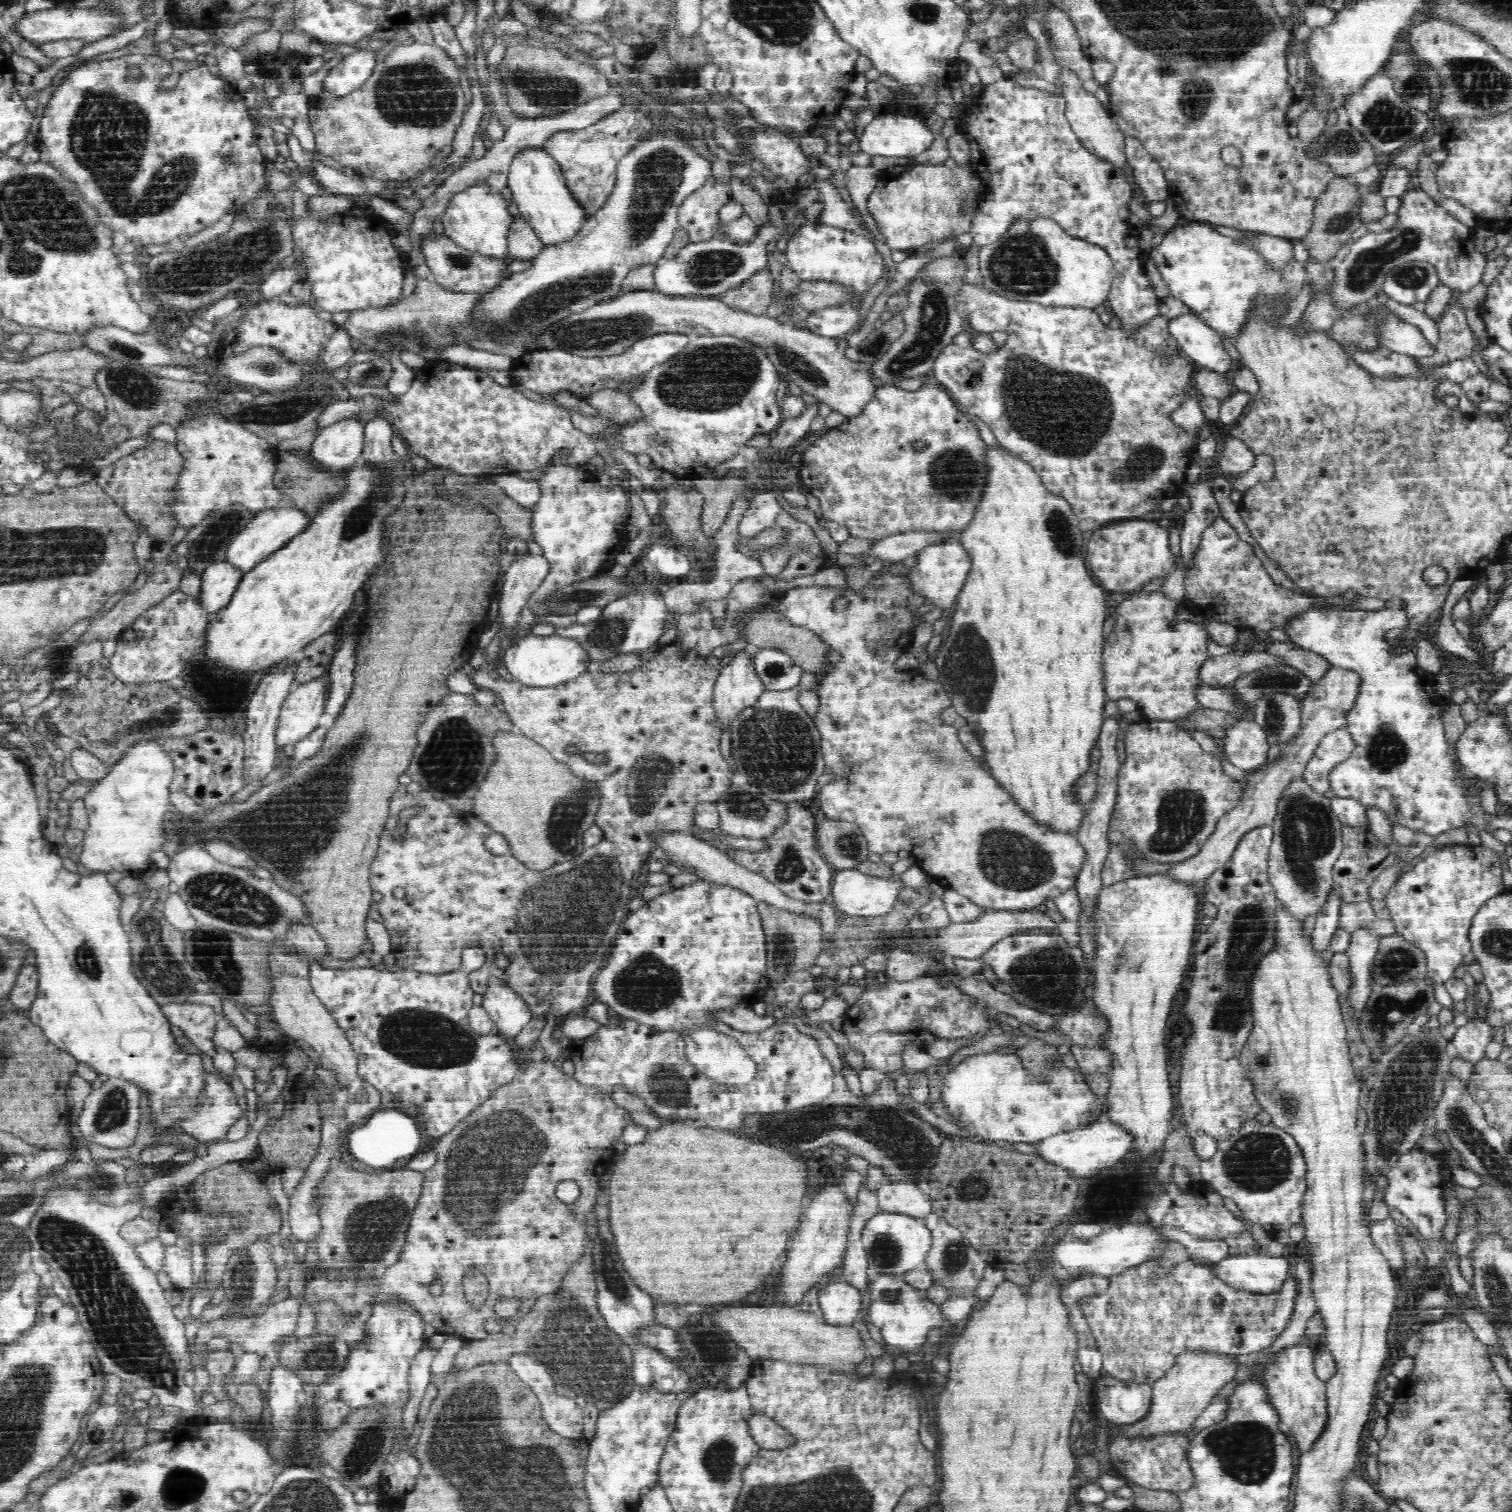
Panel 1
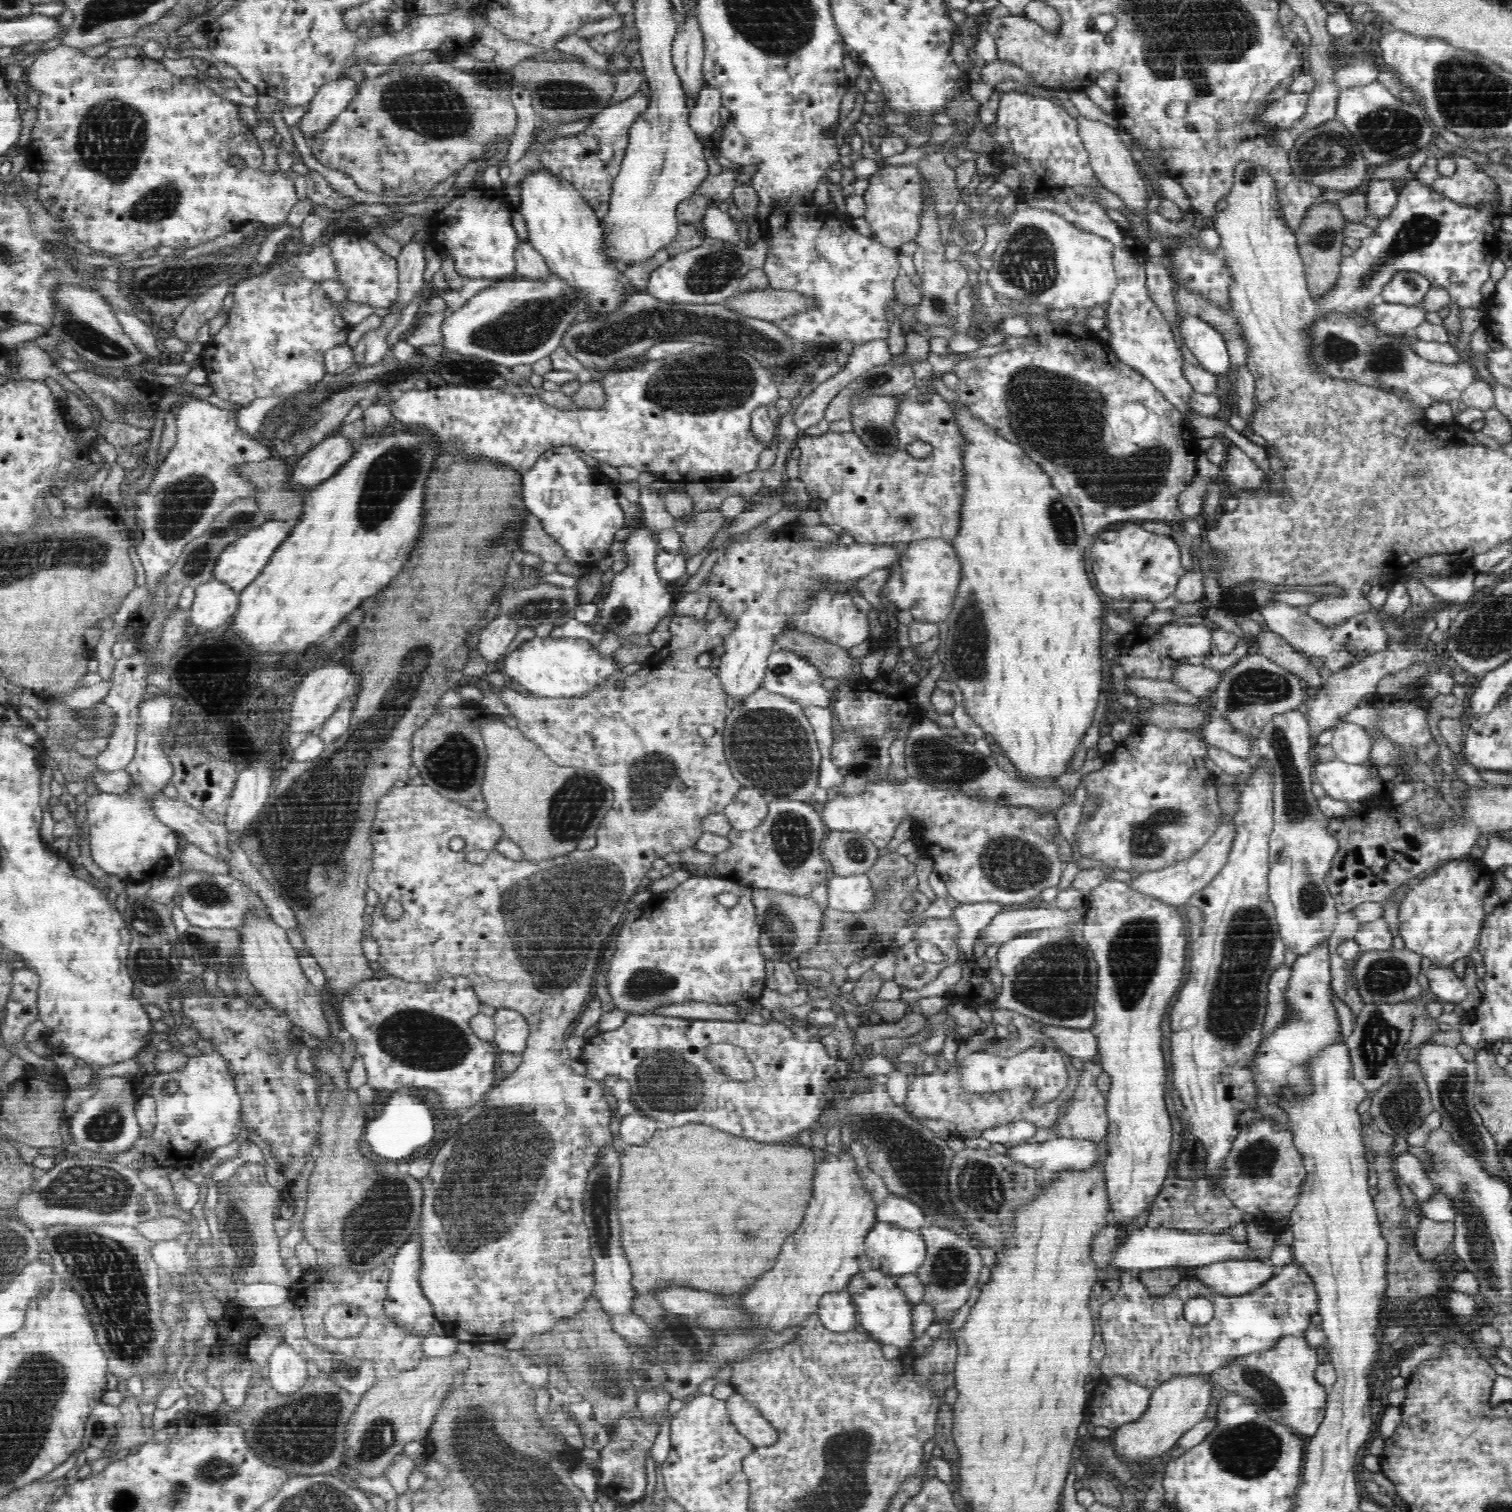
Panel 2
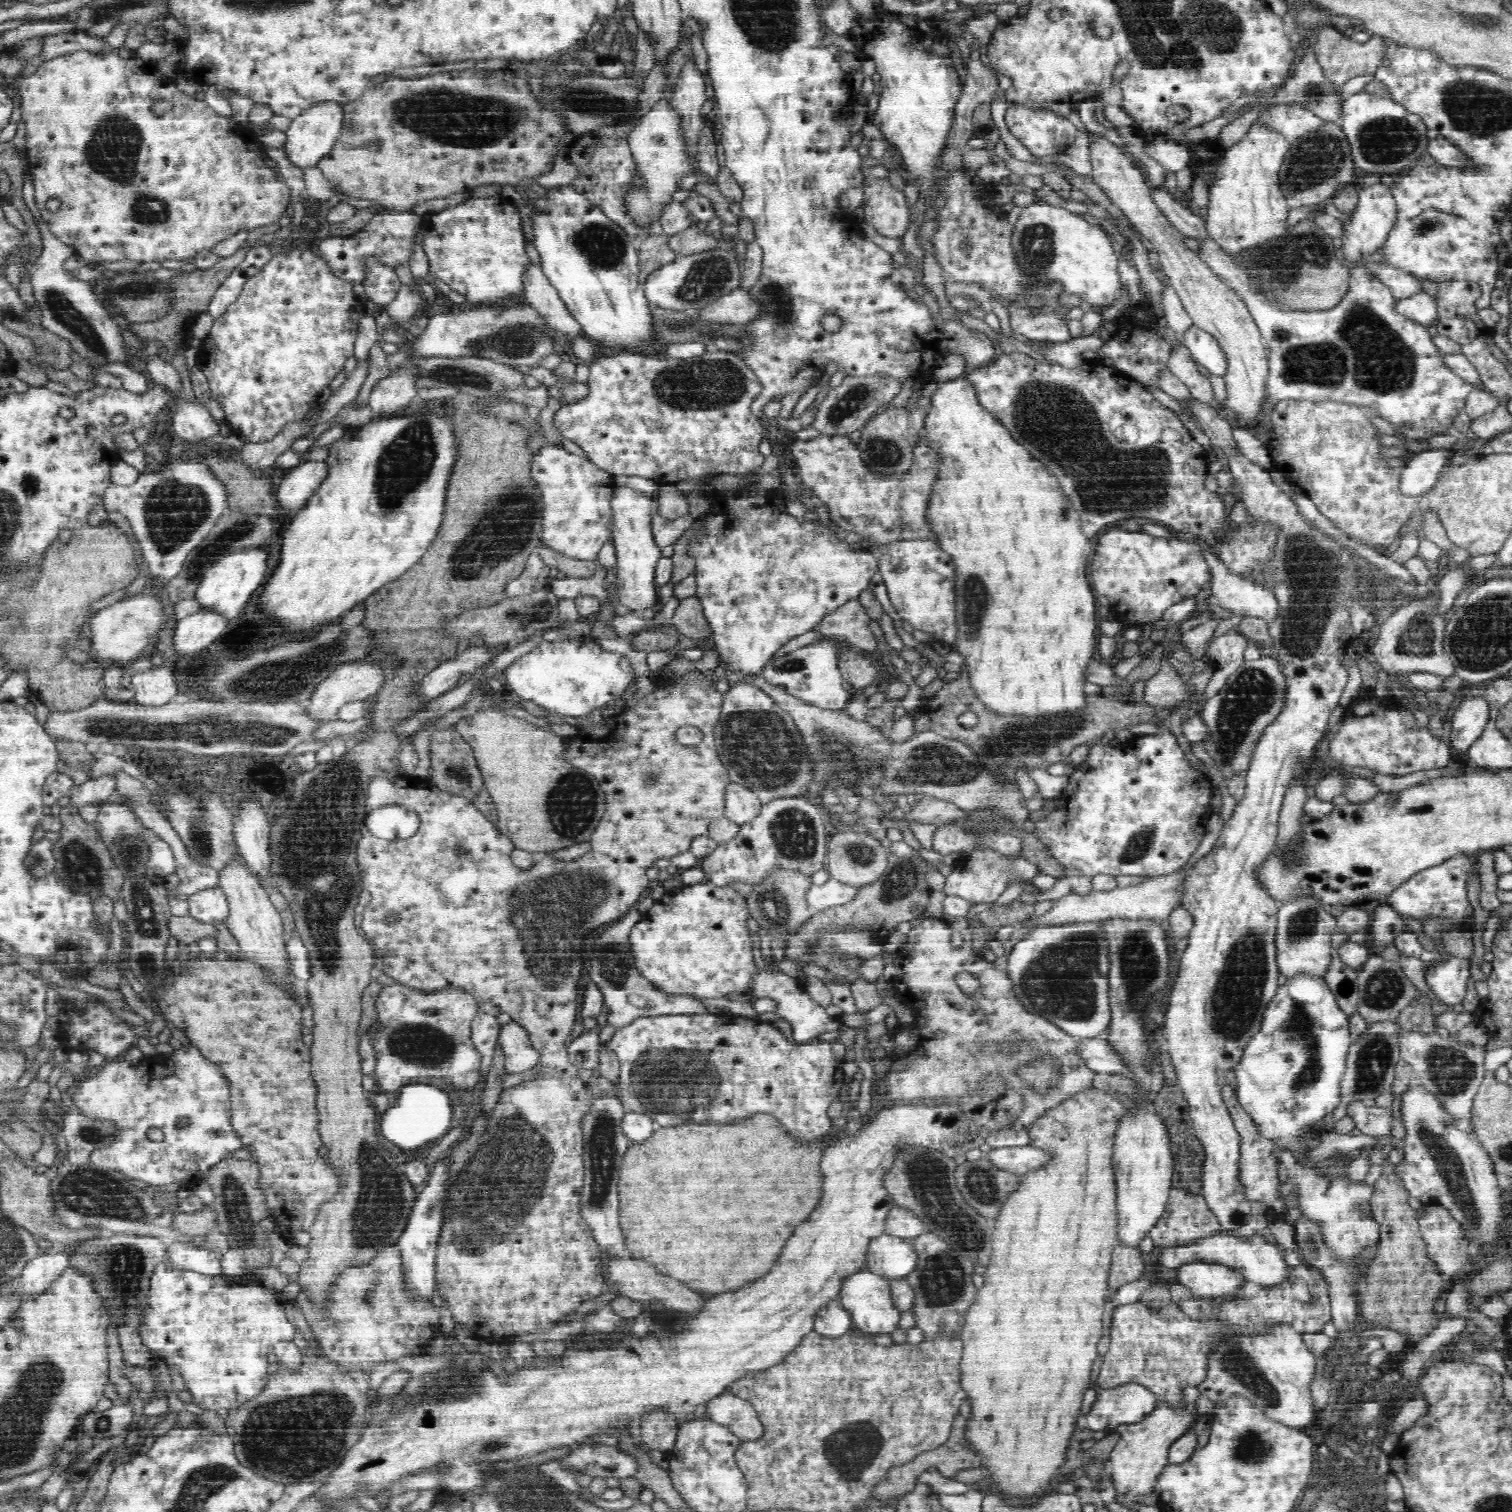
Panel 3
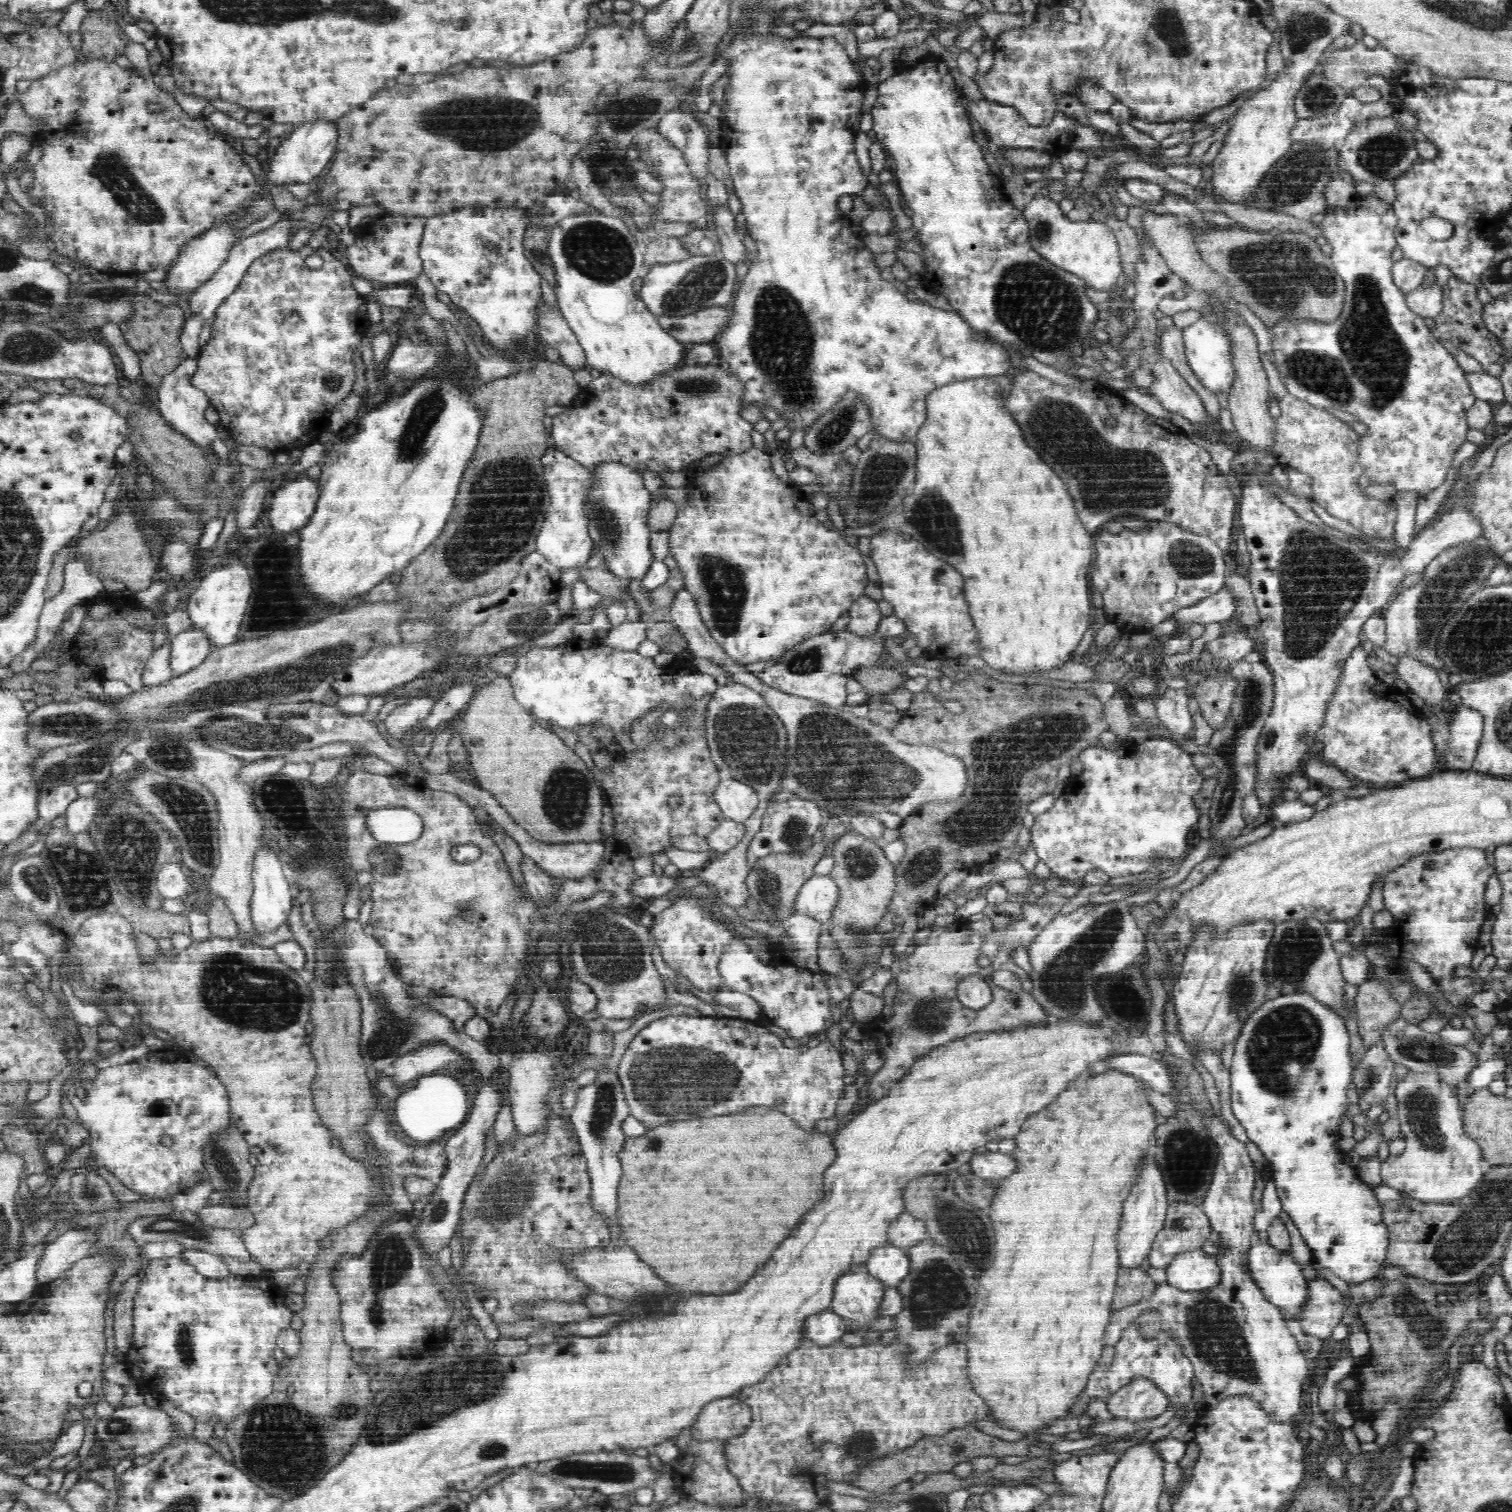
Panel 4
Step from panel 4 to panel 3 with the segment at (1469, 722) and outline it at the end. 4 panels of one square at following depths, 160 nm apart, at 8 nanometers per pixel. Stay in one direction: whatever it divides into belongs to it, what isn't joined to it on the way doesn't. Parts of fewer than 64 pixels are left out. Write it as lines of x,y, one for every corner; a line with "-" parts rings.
1464,698
1451,717
1448,745
1458,754
1468,753
1468,748
1483,732
1488,720
1489,706
1485,698

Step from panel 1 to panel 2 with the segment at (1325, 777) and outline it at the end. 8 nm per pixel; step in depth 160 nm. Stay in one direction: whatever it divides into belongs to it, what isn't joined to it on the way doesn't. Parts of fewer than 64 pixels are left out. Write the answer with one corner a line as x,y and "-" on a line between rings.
1360,721
1340,722
1336,725
1332,740
1329,742
1336,758
1348,764
1360,764
1371,752
1371,742
1365,727

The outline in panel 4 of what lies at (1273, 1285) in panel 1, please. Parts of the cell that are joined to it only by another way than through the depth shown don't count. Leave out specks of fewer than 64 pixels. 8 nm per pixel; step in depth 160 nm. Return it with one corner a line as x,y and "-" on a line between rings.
1201,1249
1177,1254
1165,1272
1168,1285
1187,1294
1211,1290
1223,1280
1216,1257

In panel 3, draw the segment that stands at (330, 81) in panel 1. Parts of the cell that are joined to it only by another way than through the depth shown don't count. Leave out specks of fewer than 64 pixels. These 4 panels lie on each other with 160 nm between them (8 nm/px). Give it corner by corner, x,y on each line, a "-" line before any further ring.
333,100
318,103
308,110
304,110
285,132
287,139
283,148
285,148
288,160
302,170
316,167
321,157
330,152
333,145
336,144
337,137
340,136
343,128
343,116
342,104

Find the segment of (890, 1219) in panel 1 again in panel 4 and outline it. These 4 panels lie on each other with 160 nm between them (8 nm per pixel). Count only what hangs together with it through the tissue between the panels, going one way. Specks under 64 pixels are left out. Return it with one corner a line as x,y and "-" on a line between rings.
887,1243
874,1248
864,1266
884,1287
898,1287
911,1271
911,1259
907,1249

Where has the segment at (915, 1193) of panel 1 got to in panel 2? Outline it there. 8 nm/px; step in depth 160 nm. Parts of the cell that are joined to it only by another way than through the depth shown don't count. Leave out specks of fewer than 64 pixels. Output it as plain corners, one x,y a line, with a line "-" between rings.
889,1193
882,1202
876,1206
878,1221
887,1221
890,1224
898,1224
904,1229
920,1230
926,1222
926,1212
908,1197
896,1196

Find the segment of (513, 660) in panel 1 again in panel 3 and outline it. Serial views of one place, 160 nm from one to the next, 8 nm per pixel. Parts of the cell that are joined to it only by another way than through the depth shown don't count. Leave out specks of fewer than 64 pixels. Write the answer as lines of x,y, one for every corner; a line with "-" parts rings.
572,640
542,641
527,654
518,657
502,672
506,676
507,684
511,688
511,696
518,702
532,700
549,712
557,712
564,718
567,716
584,716
595,708
601,708
608,702
620,696
634,678
634,668
625,656
604,651
596,640
576,644

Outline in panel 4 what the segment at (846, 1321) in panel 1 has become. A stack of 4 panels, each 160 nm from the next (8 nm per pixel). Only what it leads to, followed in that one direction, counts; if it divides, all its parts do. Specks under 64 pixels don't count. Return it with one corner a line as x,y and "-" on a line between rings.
828,1309
807,1317
804,1338
816,1342
816,1345
830,1345
841,1339
850,1329
845,1318

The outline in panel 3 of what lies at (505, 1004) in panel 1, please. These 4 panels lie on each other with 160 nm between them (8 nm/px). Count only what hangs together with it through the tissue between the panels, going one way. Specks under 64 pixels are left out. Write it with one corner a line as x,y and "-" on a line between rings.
515,1021
501,1027
498,1044
505,1054
504,1068
508,1075
530,1073
539,1060
528,1031

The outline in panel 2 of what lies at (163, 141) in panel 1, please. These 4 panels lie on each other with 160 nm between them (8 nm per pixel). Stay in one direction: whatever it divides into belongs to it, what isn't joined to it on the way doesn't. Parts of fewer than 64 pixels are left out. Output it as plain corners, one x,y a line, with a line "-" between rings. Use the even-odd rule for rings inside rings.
58,45
54,49
40,52
36,57
26,62
24,80
32,90
38,90
39,104
37,105
36,124
31,132
30,143
24,148
27,155
27,166
32,168
40,177
40,195
55,198
54,204
48,206
50,212
62,215
63,222
72,223
76,235
82,244
86,244
99,254
119,255
124,253
141,253
150,248
170,246
175,250
185,250
200,246
205,242
212,242
217,236
226,232
239,230
242,224
251,220
258,220
267,225
281,226
285,223
288,214
296,202
294,182
284,171
264,171
264,153
259,147
259,142
249,126
242,124
238,116
238,106
234,102
220,98
204,84
186,86
182,80
168,71
160,61
144,55
135,58
125,57
114,59
103,55
92,58
83,53
83,50
-
240,156
245,162
244,168
236,168
230,164
230,158

